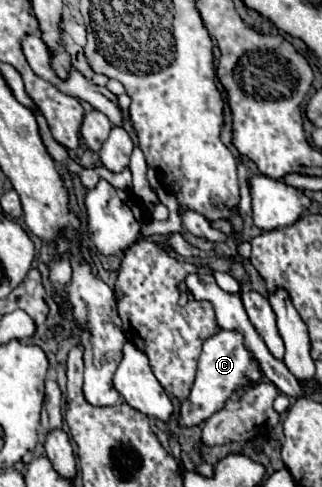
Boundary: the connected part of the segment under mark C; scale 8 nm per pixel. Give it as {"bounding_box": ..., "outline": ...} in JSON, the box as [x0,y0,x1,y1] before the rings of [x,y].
{"bounding_box":[178,331,262,429],"outline":[[[218,331],[216,335],[208,337],[204,341],[202,355],[198,359],[198,371],[194,385],[190,389],[190,395],[180,403],[178,413],[178,425],[184,429],[196,427],[204,421],[208,421],[214,413],[218,413],[224,403],[230,399],[230,395],[244,387],[248,381],[260,381],[262,373],[258,369],[258,363],[252,359],[248,349],[242,343],[242,335],[236,331]]]}

